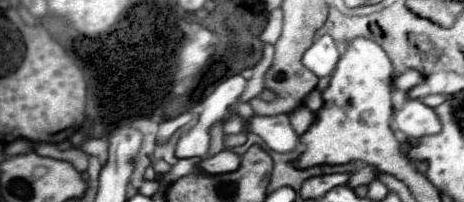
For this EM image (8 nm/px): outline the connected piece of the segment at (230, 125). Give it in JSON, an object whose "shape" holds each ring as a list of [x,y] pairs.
{"shape":[[[234,115],[224,123],[222,129],[224,129],[224,135],[234,135],[234,133],[242,133],[242,127],[244,127],[244,121],[238,115]]]}

